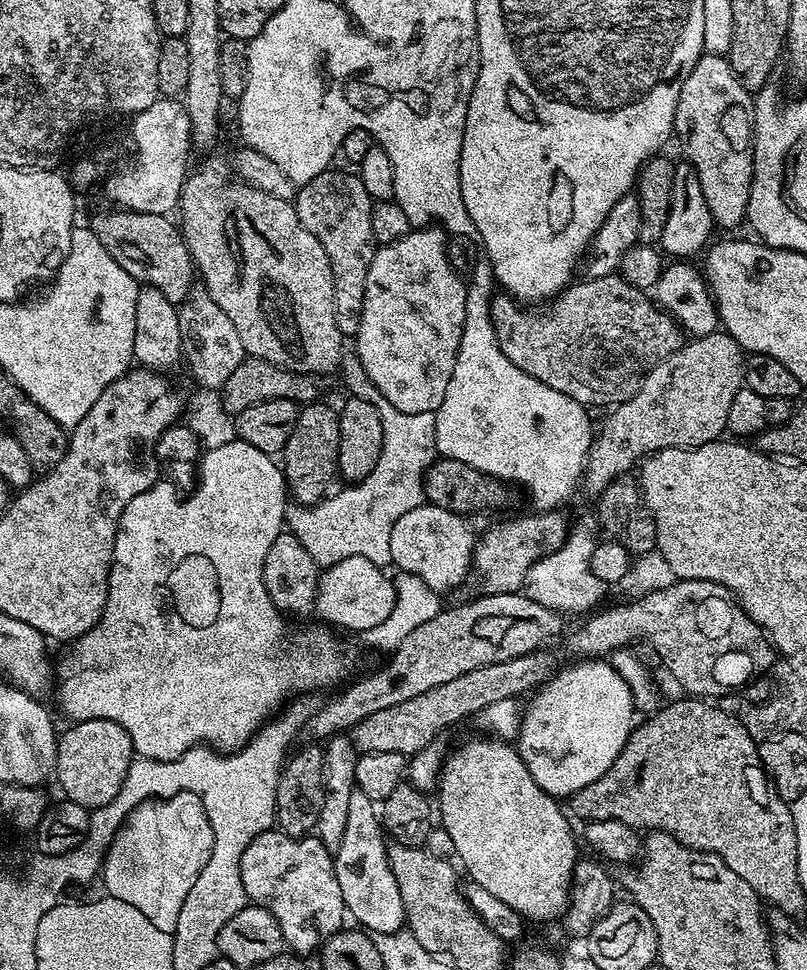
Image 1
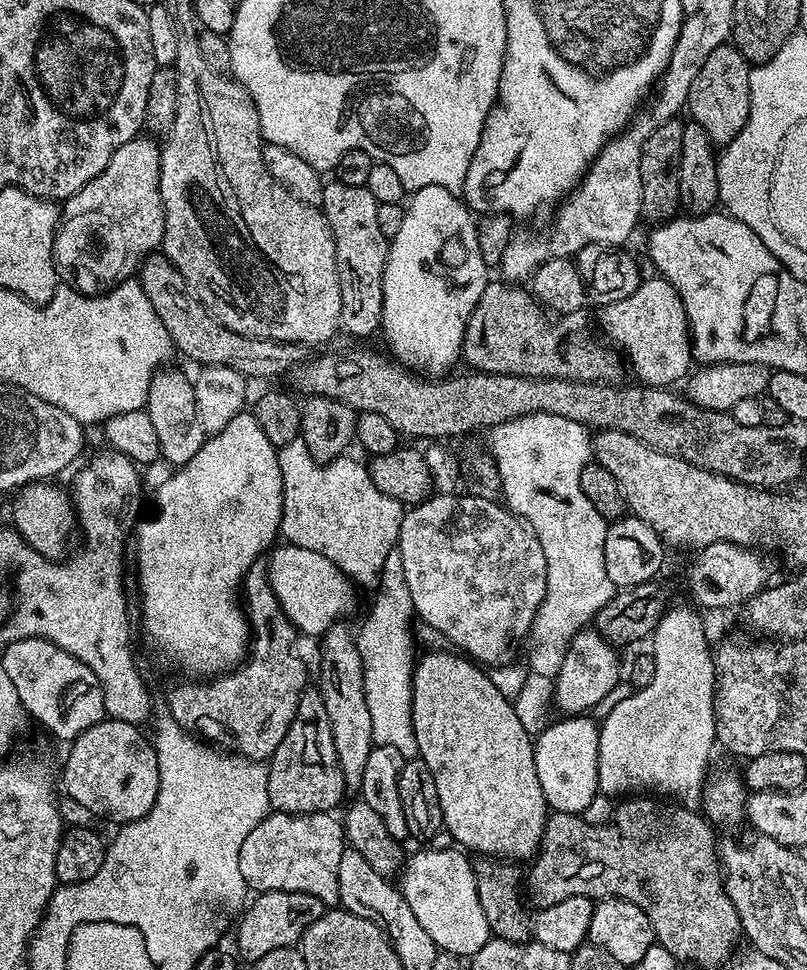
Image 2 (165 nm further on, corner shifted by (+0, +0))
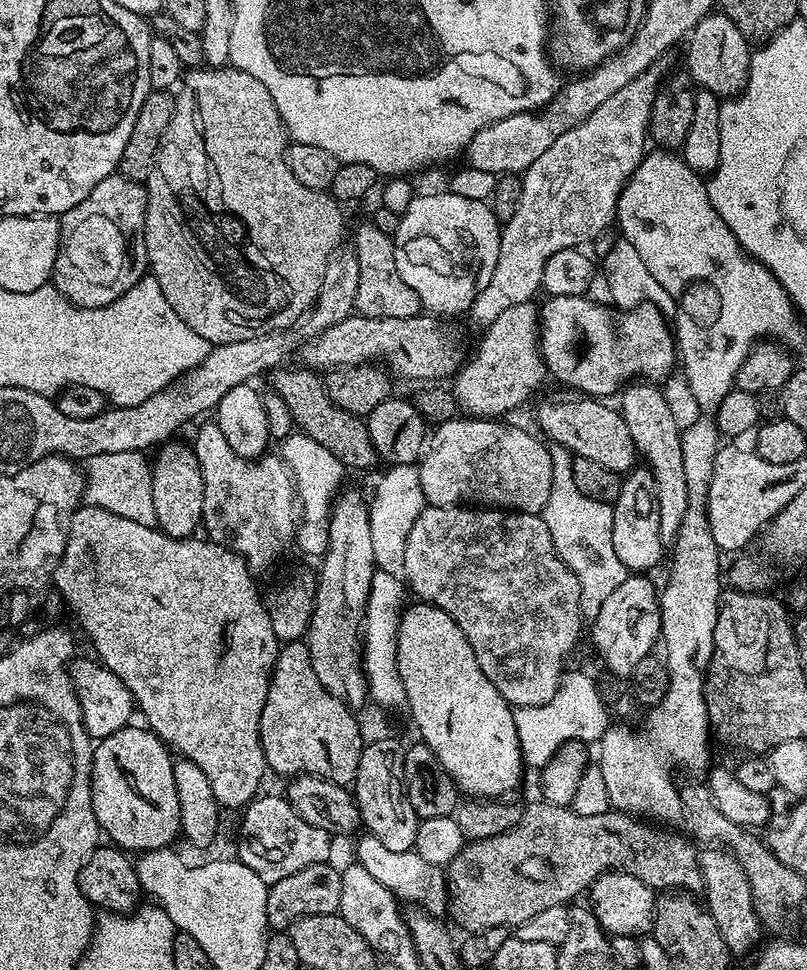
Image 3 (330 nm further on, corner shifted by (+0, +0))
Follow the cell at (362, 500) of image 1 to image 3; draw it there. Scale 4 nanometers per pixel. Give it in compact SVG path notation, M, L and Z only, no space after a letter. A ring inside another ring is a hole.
M299 430L293 431L287 439L281 441L280 448L282 448L281 459L288 464L296 487L300 511L300 521L294 537L297 549L300 548L308 555L316 556L315 558L323 557L328 548L328 518L331 515L332 501L341 489L340 484L346 475L346 469L341 461L326 449L326 446L319 445Z

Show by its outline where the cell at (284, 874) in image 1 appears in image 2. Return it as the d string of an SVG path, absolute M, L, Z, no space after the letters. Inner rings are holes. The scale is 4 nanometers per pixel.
M273 811L264 817L246 838L238 854L238 866L242 870L242 878L249 889L257 893L286 890L298 894L310 894L318 898L325 906L340 904L338 894L338 862L346 851L344 826L339 819L335 820L332 812L311 812L309 816L292 816L288 812Z

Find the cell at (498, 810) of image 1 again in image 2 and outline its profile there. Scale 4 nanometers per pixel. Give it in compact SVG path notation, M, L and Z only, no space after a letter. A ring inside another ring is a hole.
M428 652L425 656L423 653L417 659L416 671L412 674L412 725L414 726L414 738L418 742L418 750L420 751L419 759L424 760L426 766L430 766L430 774L434 774L434 786L438 786L438 802L442 802L444 828L457 840L455 843L461 849L480 856L503 858L509 862L521 862L520 860L524 859L527 861L539 852L540 839L550 815L548 803L542 794L542 782L538 782L533 737L519 721L515 703L509 697L508 700L504 697L503 690L487 676L489 673L481 665L469 659L467 655L452 652Z

